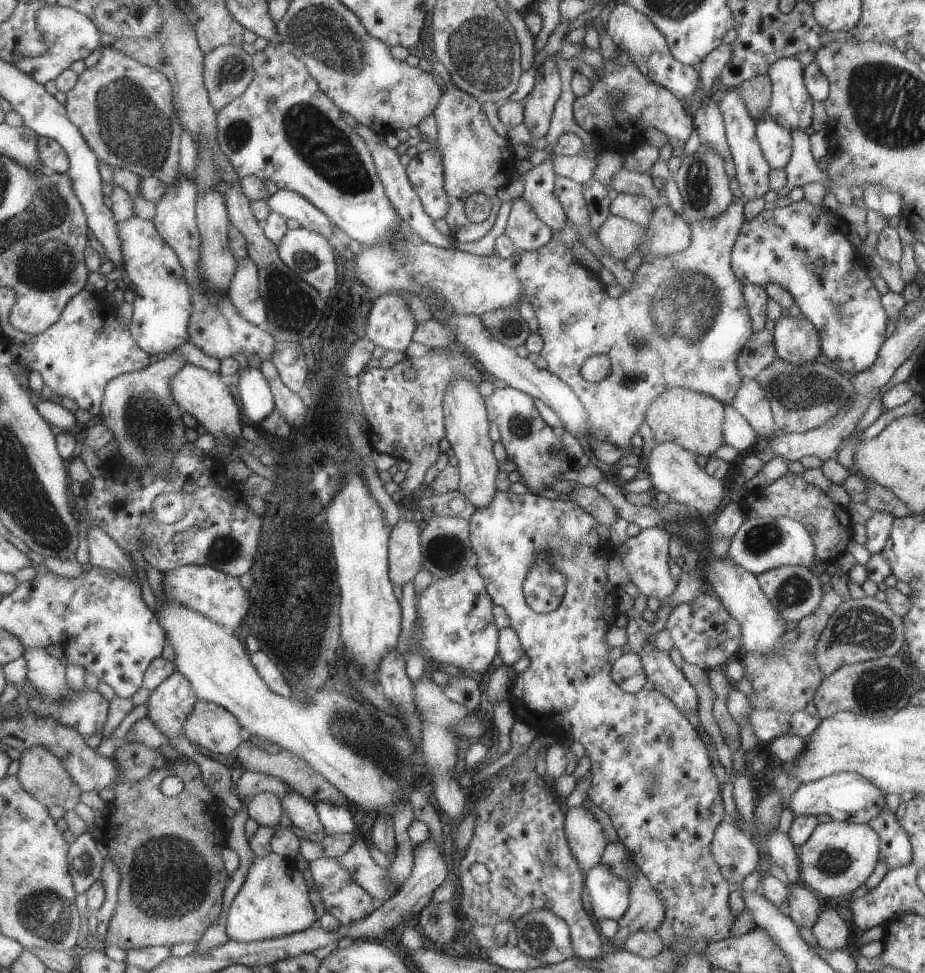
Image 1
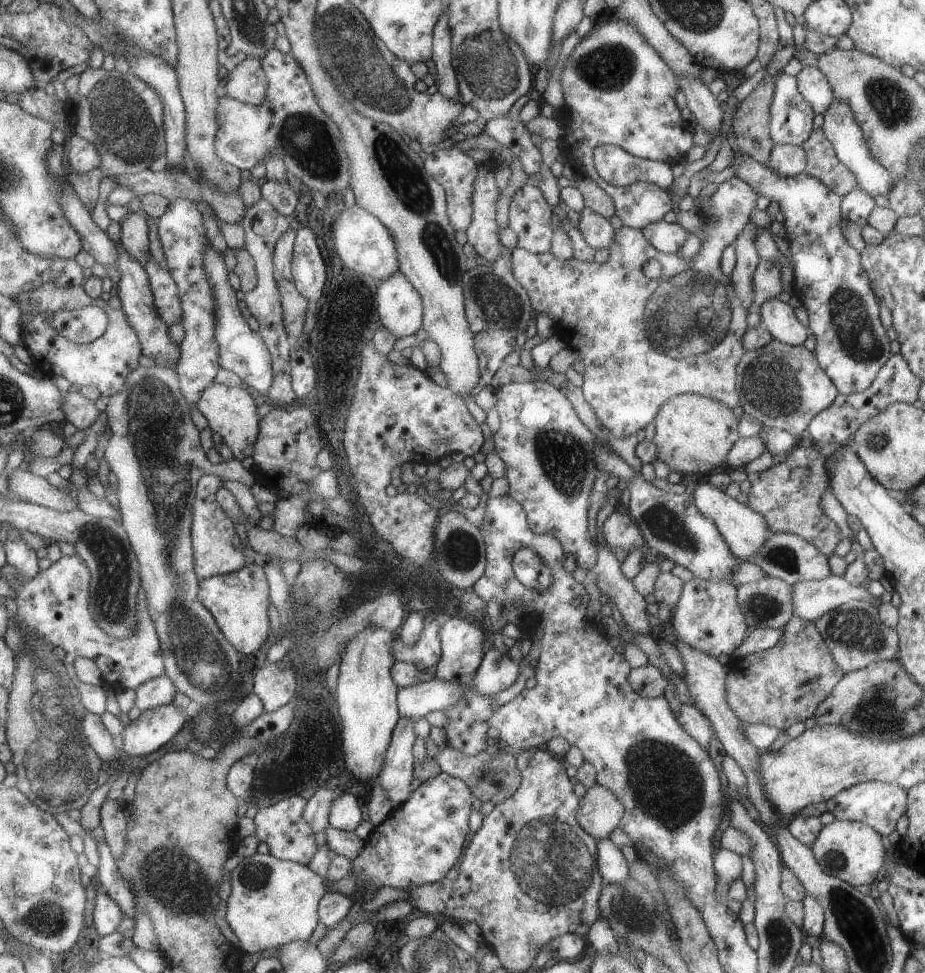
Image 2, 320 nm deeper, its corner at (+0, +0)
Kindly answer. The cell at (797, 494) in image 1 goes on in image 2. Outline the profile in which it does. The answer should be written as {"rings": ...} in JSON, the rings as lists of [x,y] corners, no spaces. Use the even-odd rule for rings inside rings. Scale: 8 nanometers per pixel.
{"rings":[[[817,445],[795,446],[783,462],[764,471],[749,472],[746,479],[751,485],[746,505],[765,519],[771,534],[789,533],[812,544],[826,557],[833,554],[844,534],[820,507],[821,495],[829,486],[826,458],[819,453]]]}

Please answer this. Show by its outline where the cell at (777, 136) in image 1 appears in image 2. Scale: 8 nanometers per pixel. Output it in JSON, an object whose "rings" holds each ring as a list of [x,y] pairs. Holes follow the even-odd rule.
{"rings":[[[773,145],[769,167],[781,176],[792,177],[806,170],[806,156],[800,146]]]}

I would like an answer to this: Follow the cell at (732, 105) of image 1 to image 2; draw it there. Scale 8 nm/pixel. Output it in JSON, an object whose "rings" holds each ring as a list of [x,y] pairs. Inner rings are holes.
{"rings":[[[748,222],[733,242],[736,261],[728,276],[735,296],[738,296],[742,306],[748,311],[752,308],[752,276],[759,262],[753,237],[757,227]]]}

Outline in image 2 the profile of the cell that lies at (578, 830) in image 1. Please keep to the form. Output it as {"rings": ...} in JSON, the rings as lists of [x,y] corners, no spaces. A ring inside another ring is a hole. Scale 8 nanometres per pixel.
{"rings":[[[595,782],[579,798],[576,819],[583,830],[599,840],[618,826],[623,811],[624,806],[613,792]]]}

